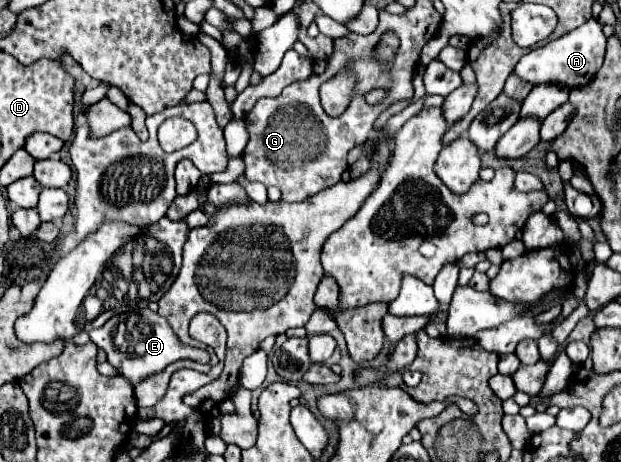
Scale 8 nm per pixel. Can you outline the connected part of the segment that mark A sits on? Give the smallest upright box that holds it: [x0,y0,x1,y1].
[515,19,605,87]

